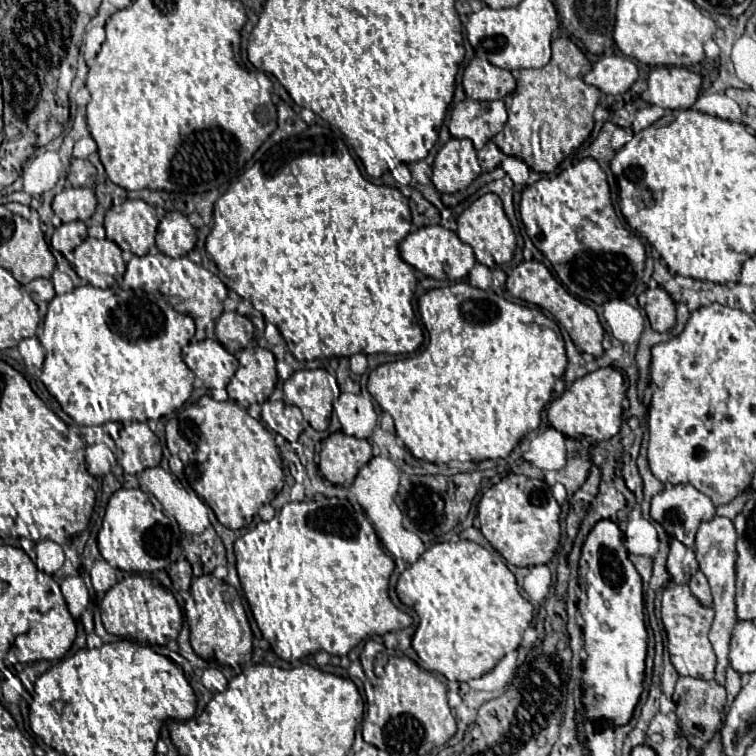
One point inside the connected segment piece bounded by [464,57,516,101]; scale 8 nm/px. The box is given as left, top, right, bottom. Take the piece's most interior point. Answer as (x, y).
(475, 84)

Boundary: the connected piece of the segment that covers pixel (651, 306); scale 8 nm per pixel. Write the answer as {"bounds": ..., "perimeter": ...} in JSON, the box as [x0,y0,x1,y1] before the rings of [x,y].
{"bounds":[638,287,676,333],"perimeter":[[[662,287],[646,289],[638,297],[638,303],[646,311],[648,321],[654,331],[664,333],[676,325],[676,305],[674,305],[672,297]]]}

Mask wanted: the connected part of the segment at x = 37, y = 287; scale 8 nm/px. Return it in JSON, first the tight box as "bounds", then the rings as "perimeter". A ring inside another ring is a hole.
{"bounds":[26,279,56,303],"perimeter":[[[34,279],[26,285],[26,291],[32,295],[32,299],[36,303],[40,301],[50,301],[56,293],[54,293],[54,285],[50,279]]]}

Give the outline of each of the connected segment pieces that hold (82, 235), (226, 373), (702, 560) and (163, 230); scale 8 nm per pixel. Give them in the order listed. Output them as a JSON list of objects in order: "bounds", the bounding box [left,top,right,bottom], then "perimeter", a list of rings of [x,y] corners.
[{"bounds":[52,221,88,259],"perimeter":[[[82,221],[62,223],[52,235],[52,247],[58,249],[66,259],[72,257],[72,251],[88,237],[88,227]]]},{"bounds":[182,339,238,400],"perimeter":[[[204,339],[186,345],[182,349],[182,357],[194,375],[200,377],[208,389],[213,389],[211,396],[214,400],[228,399],[224,387],[230,383],[234,371],[238,369],[238,361],[232,353],[228,353],[216,339]]]},{"bounds":[696,517,736,685],"perimeter":[[[714,517],[710,521],[702,521],[700,529],[696,533],[696,559],[700,563],[702,573],[708,577],[710,587],[712,587],[712,595],[714,595],[714,625],[710,629],[710,641],[712,647],[716,651],[718,657],[718,669],[716,669],[716,681],[724,685],[724,675],[726,675],[726,667],[728,663],[728,643],[730,643],[730,635],[732,635],[732,627],[736,623],[736,615],[734,615],[734,595],[736,595],[736,531],[734,531],[734,523],[728,517]]]},{"bounds":[156,211,196,257],"perimeter":[[[170,211],[159,222],[156,246],[168,257],[184,257],[196,243],[196,231],[180,211]]]}]

